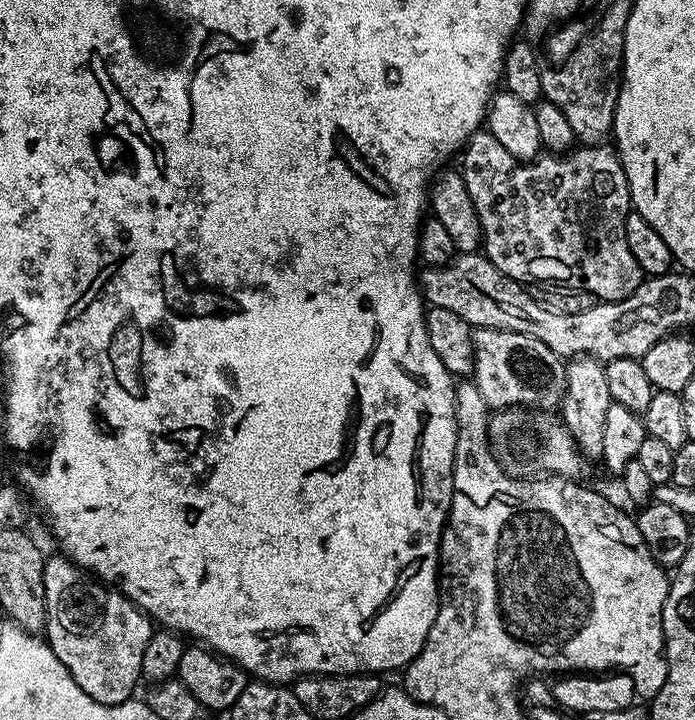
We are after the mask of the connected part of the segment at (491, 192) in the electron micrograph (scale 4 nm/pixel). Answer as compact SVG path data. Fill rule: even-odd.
M481 130L470 137L462 149L464 185L470 194L470 202L474 202L474 210L478 212L482 226L482 234L484 235L482 241L483 255L488 257L488 261L495 268L502 270L502 274L506 274L511 280L519 280L525 286L531 285L530 283L548 284L553 280L556 283L553 285L563 286L568 290L588 292L600 302L625 300L630 298L630 294L634 294L634 290L638 290L638 286L646 277L644 271L638 266L638 262L634 262L634 254L630 254L630 246L626 246L626 226L624 225L632 208L632 195L628 189L628 179L624 173L624 167L620 164L619 155L611 147L608 147L609 149L604 147L608 146L603 143L577 146L572 151L563 154L541 154L531 162L517 162L510 154L510 150L505 150L502 147L502 142L498 142L498 138L494 138L492 132Z

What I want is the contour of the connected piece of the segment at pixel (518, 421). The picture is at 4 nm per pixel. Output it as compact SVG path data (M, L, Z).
M502 408L493 411L488 418L488 444L492 447L492 452L496 456L496 461L499 462L500 467L510 476L517 478L543 478L545 476L562 476L565 478L576 478L579 477L580 472L580 460L582 461L582 453L579 448L576 447L576 440L568 433L568 427L563 424L559 419L556 420L544 410L533 410L531 408Z

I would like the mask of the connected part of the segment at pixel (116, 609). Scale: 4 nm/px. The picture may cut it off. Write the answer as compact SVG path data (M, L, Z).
M55 555L45 559L42 574L48 619L44 624L46 643L94 702L121 704L133 699L132 691L142 680L142 654L154 631L152 617L119 587L101 582L67 556Z

